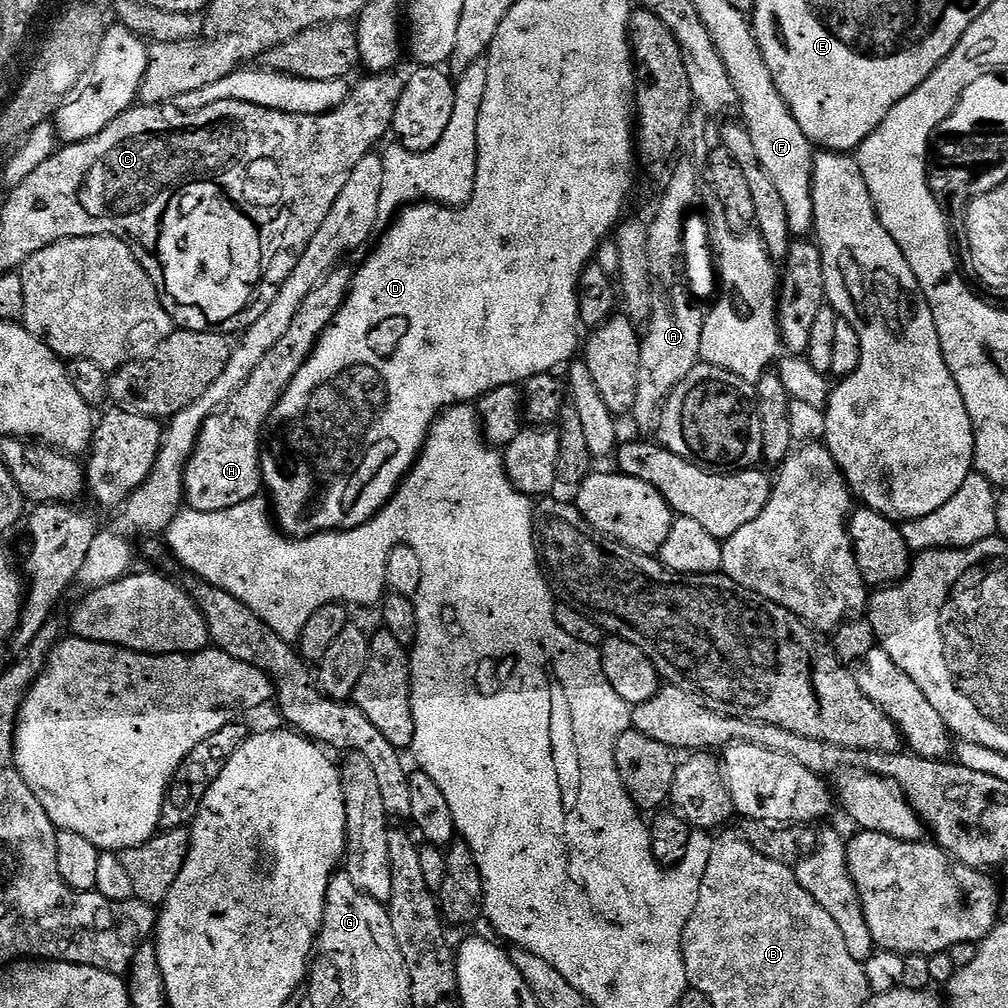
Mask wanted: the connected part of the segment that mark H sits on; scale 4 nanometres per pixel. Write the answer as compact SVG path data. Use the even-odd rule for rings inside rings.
M338 266L302 302L302 310L286 330L286 335L278 338L274 350L262 358L258 370L231 396L220 409L206 422L200 431L196 449L188 459L184 471L184 498L187 507L199 512L230 510L250 498L261 495L262 477L260 475L260 449L265 435L268 419L276 409L277 402L290 386L298 370L310 358L316 348L316 341L332 325L332 320L344 304L344 299L352 290L353 269Z

